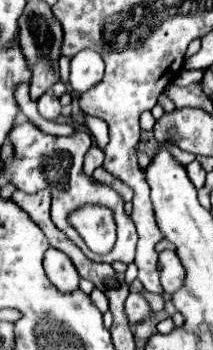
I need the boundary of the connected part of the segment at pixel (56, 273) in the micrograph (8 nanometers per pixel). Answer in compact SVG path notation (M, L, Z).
M48 249L46 259L44 259L44 269L46 269L48 279L52 281L52 285L58 291L70 293L70 291L78 289L80 275L78 275L76 267L72 265L70 257L66 257L64 253L58 253L56 249Z

